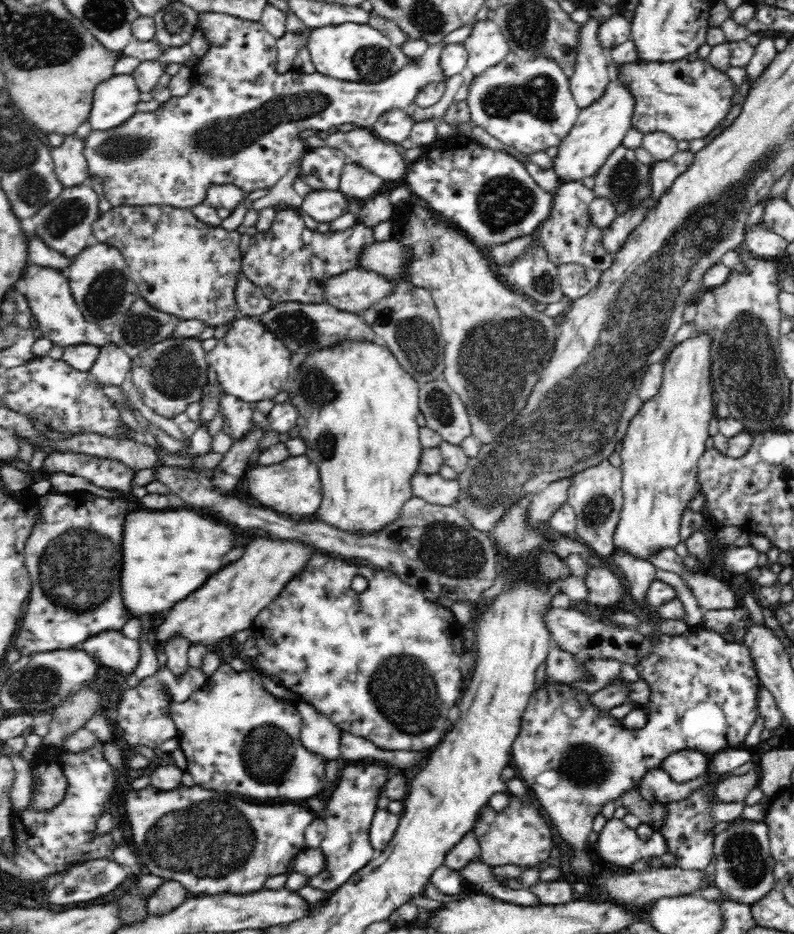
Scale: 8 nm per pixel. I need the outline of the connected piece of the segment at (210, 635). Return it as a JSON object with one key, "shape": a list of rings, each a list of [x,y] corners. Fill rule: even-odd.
{"shape":[[[252,540],[240,559],[232,561],[224,570],[212,576],[204,588],[192,592],[188,599],[176,603],[165,612],[164,622],[153,628],[154,638],[163,645],[172,638],[186,639],[188,646],[199,644],[204,651],[207,646],[215,645],[226,637],[251,629],[259,612],[282,592],[288,580],[305,568],[308,556],[315,551],[316,548],[298,541]]]}

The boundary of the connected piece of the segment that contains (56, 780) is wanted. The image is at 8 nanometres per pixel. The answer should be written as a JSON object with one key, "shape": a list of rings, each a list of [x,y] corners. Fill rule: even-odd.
{"shape":[[[40,763],[33,772],[33,776],[38,776],[39,787],[36,787],[36,792],[33,792],[31,805],[36,806],[38,810],[44,810],[44,808],[54,808],[56,804],[60,804],[64,796],[64,788],[66,788],[62,769],[54,763],[47,765]]]}

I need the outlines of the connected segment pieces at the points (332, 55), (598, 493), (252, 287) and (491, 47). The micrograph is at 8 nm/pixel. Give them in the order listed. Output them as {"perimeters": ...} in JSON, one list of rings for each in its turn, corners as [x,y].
{"perimeters":[[[[368,23],[328,24],[313,28],[306,48],[316,72],[348,83],[377,84],[393,76],[409,60],[401,47],[392,44],[383,32],[372,28]]],[[[604,459],[600,464],[586,468],[572,477],[567,503],[574,509],[578,519],[577,536],[582,538],[598,556],[608,557],[614,550],[612,534],[616,530],[623,507],[622,471],[612,466],[608,459]]],[[[238,270],[235,297],[240,315],[259,317],[266,314],[276,301],[268,298],[260,286],[254,284],[243,270]]],[[[492,19],[478,21],[472,26],[471,34],[463,42],[467,48],[467,64],[475,76],[498,64],[511,51],[506,37]]]]}

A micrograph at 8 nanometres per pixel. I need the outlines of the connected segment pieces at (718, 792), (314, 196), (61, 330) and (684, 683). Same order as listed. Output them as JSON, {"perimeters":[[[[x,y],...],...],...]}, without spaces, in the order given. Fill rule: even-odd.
{"perimeters":[[[[756,765],[742,776],[727,774],[714,786],[714,796],[716,800],[725,803],[742,801],[750,790],[759,786],[759,780],[760,773]]],[[[311,190],[303,198],[302,213],[318,223],[331,223],[346,212],[346,196],[336,190]]],[[[28,264],[21,278],[27,286],[24,295],[44,338],[48,338],[50,342],[64,347],[88,344],[100,348],[112,343],[108,334],[105,334],[96,324],[87,322],[84,318],[73,297],[66,272]]],[[[696,626],[683,635],[659,636],[652,652],[636,669],[640,680],[650,684],[652,691],[652,700],[645,707],[648,720],[644,728],[624,728],[620,719],[615,720],[608,710],[598,709],[592,703],[592,695],[578,692],[570,686],[571,682],[546,679],[528,700],[520,730],[510,746],[510,765],[551,818],[563,851],[567,851],[569,870],[578,877],[592,871],[593,861],[586,843],[592,832],[592,820],[602,812],[604,804],[612,801],[619,804],[624,793],[638,791],[647,772],[660,768],[672,753],[693,750],[708,754],[742,747],[744,738],[760,716],[757,704],[760,680],[749,648],[743,643],[727,642],[716,632]]]]}

